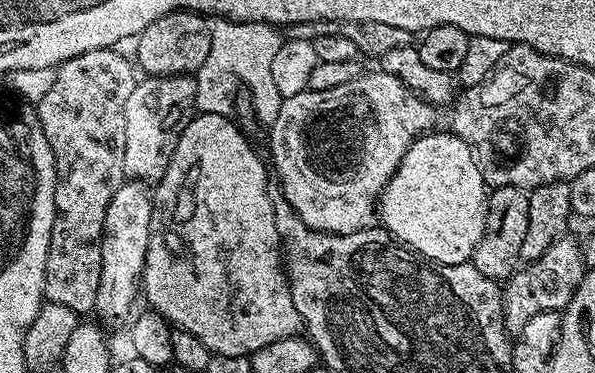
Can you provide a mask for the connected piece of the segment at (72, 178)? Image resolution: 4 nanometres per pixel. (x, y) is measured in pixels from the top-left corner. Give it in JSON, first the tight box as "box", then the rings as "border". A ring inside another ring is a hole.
{"box":[35,47,138,317],"border":[[[103,47],[67,59],[55,72],[46,97],[35,104],[56,162],[56,216],[46,257],[44,298],[74,309],[80,317],[96,310],[106,205],[126,179],[126,101],[134,93],[138,71],[129,56],[118,52]]]}

